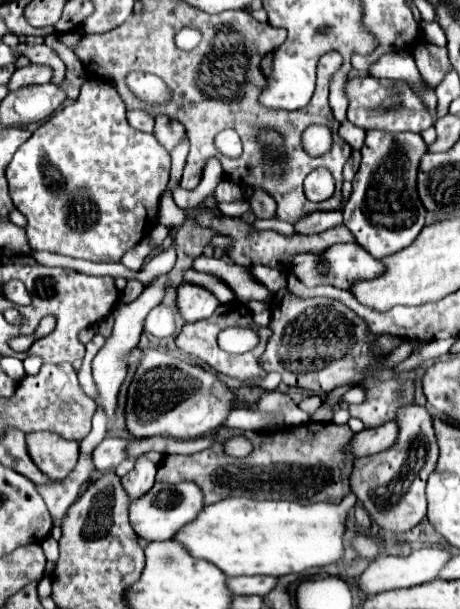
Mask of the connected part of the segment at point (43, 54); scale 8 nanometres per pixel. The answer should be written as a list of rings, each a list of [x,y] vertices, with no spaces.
[[[18,45],[18,53],[24,55],[26,59],[34,61],[34,63],[42,63],[54,69],[54,79],[52,83],[60,83],[64,79],[64,61],[58,57],[58,53],[54,49],[50,49],[48,45]]]

